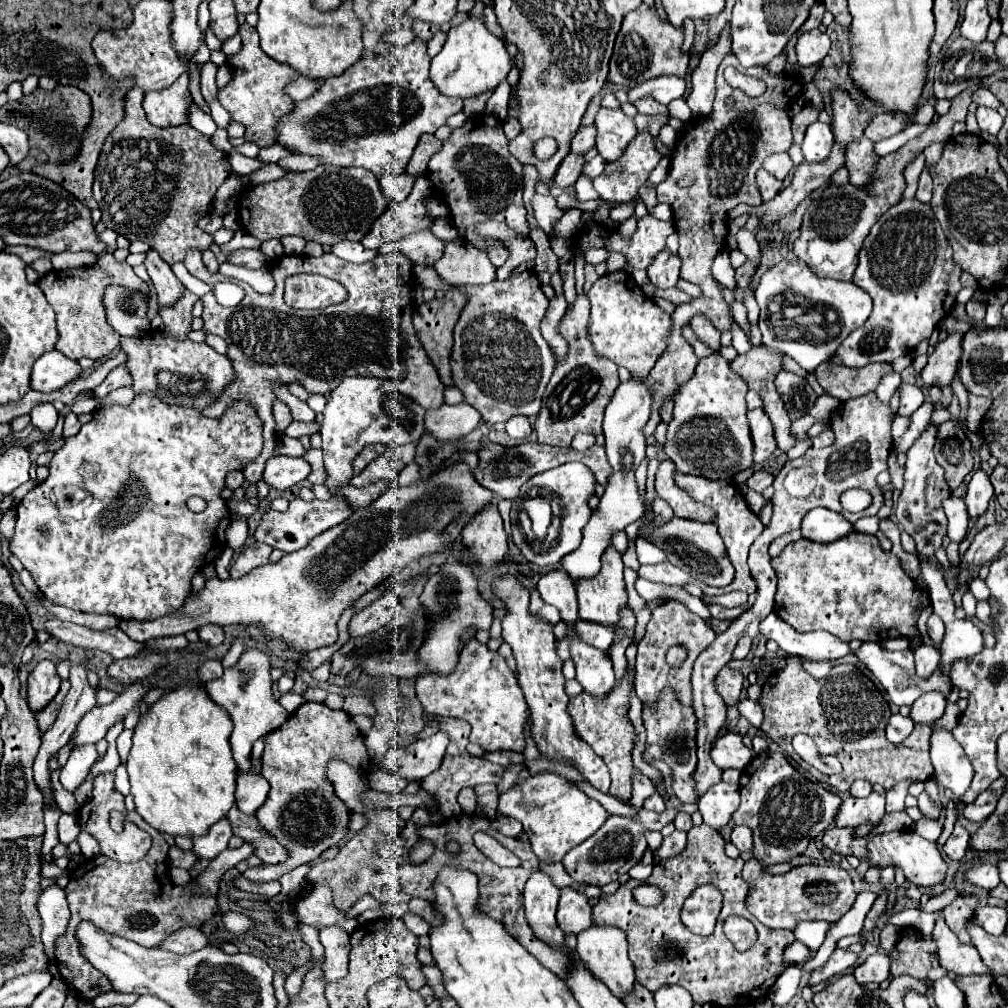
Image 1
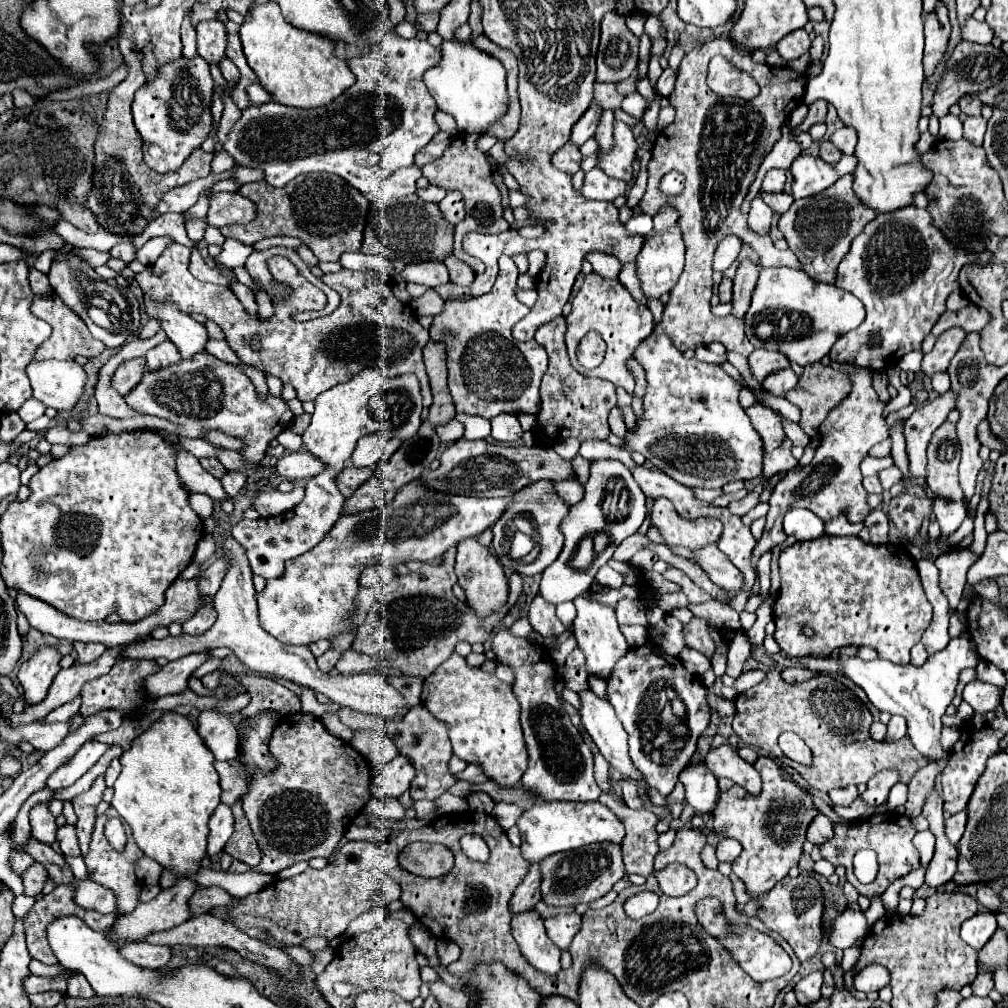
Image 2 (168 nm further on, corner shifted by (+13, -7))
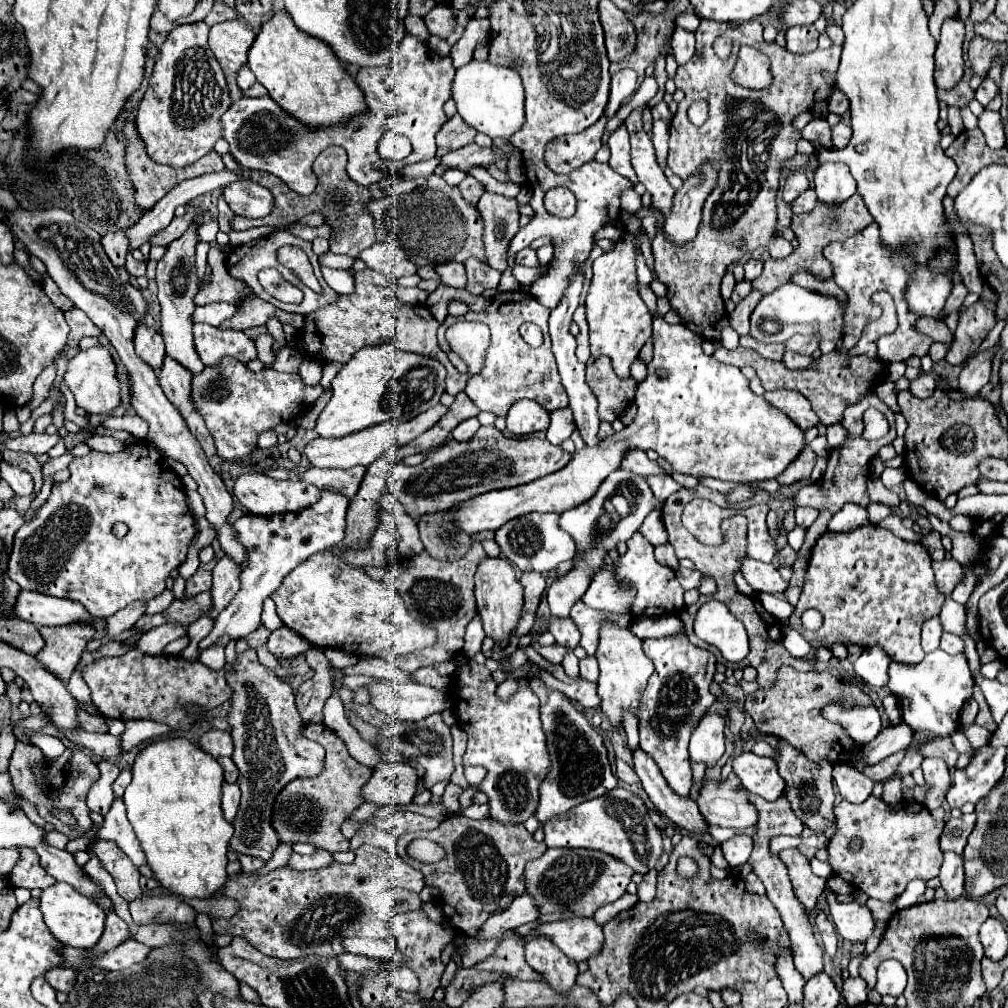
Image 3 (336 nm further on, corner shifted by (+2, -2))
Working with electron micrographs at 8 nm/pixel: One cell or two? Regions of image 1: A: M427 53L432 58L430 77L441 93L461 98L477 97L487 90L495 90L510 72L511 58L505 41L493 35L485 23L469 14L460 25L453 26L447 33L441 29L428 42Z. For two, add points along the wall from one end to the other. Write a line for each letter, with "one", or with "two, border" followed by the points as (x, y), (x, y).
A: two, border (447, 33), (442, 47), (432, 59)

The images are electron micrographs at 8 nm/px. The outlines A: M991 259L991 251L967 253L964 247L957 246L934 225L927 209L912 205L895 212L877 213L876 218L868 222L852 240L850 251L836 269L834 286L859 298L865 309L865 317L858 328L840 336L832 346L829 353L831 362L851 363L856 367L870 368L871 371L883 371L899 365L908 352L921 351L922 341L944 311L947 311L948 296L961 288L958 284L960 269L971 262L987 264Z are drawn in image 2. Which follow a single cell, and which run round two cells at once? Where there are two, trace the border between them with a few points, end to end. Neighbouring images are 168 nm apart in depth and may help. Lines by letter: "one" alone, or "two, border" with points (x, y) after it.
A: one

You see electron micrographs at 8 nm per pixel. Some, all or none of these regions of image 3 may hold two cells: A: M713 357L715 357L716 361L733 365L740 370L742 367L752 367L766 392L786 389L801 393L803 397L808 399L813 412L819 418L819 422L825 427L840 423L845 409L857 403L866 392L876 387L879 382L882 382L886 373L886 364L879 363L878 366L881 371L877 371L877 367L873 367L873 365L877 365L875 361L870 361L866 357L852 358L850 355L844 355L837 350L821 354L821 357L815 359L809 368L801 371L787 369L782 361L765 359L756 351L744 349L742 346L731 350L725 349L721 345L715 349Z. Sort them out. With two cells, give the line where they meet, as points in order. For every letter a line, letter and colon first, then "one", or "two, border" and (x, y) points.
A: one

